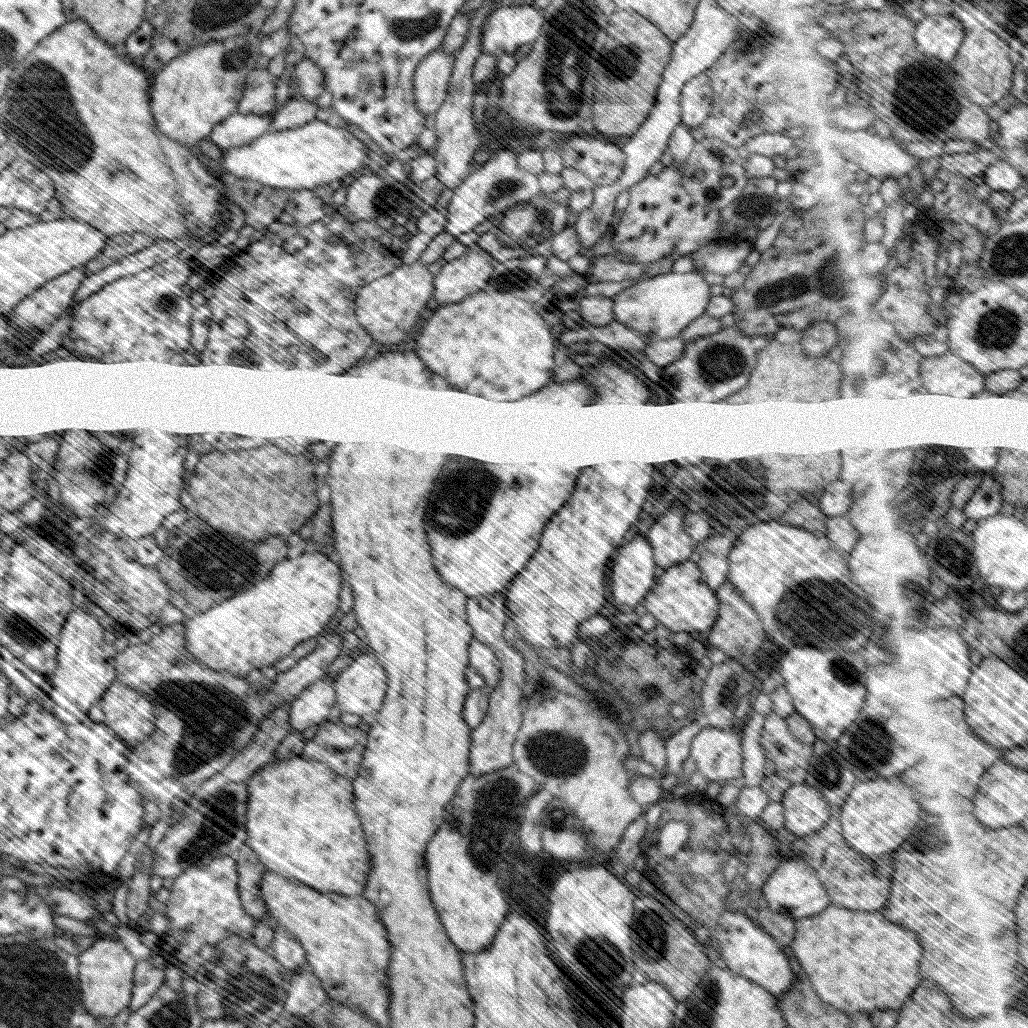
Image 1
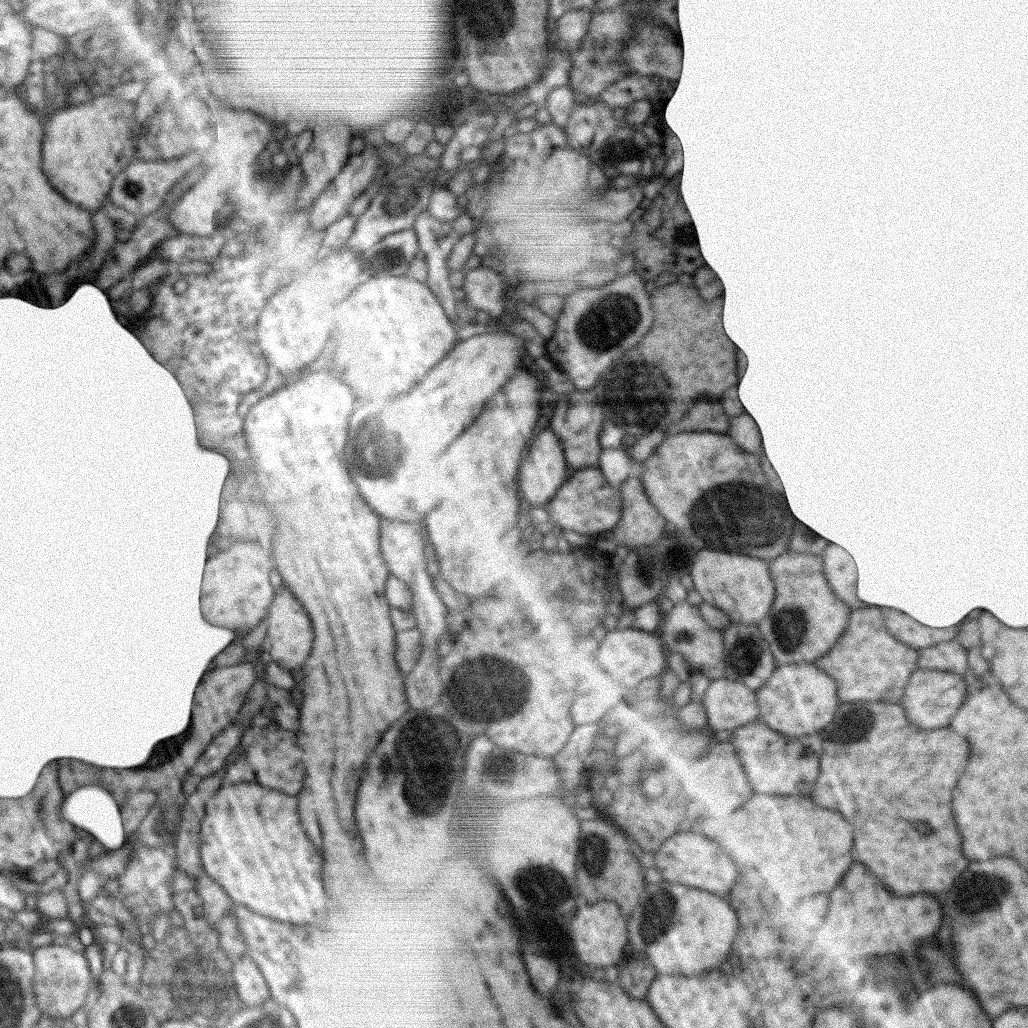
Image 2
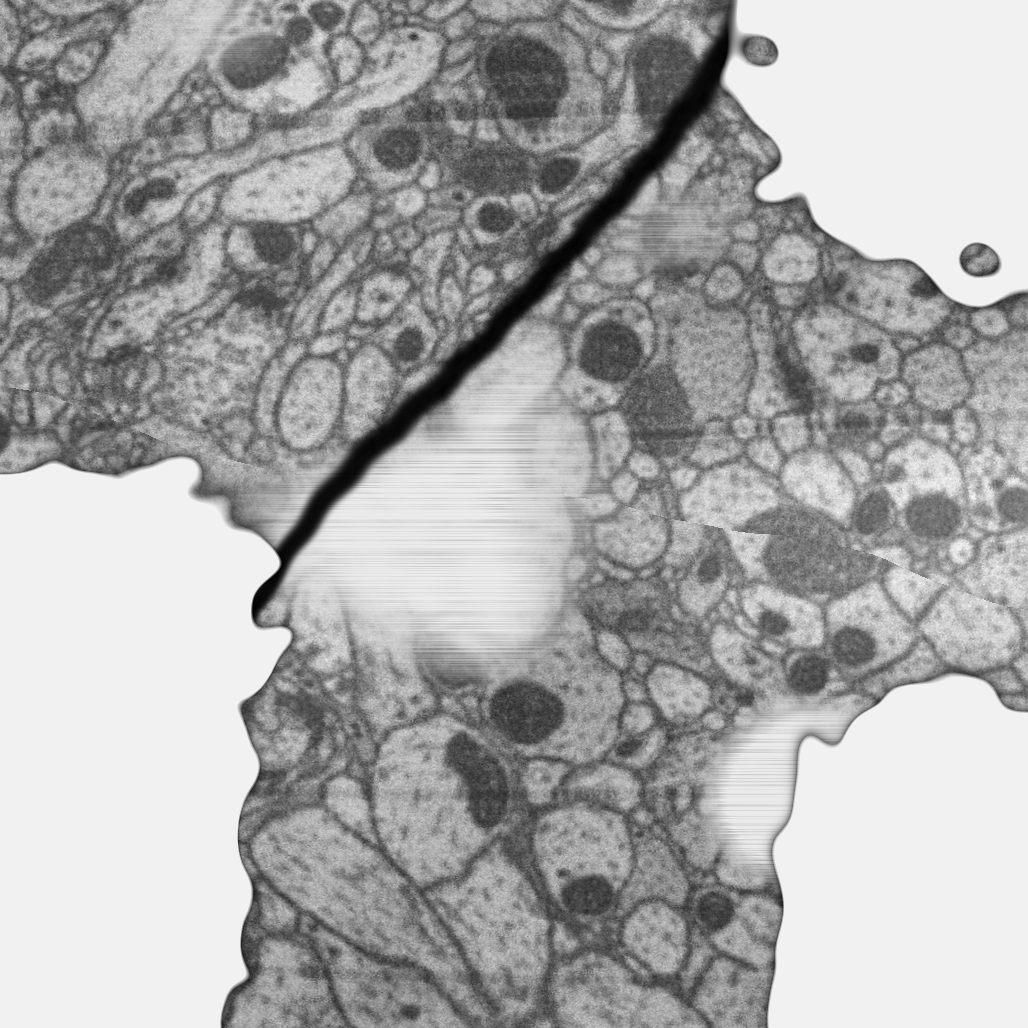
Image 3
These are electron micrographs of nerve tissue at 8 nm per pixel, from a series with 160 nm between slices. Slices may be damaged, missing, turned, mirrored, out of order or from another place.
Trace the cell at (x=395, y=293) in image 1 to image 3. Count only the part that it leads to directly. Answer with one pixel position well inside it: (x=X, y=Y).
(x=312, y=404)

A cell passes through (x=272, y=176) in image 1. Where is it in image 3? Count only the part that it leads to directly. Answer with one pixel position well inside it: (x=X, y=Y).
(x=292, y=190)

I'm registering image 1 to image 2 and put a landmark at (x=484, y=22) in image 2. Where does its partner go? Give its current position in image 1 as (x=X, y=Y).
(x=613, y=69)

